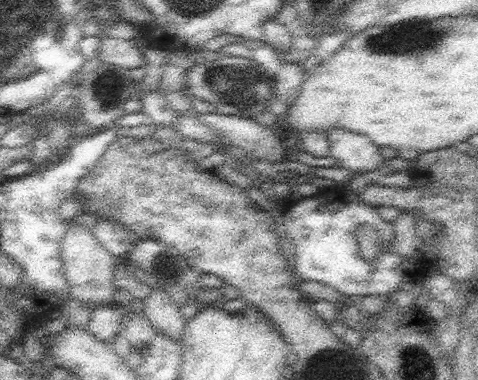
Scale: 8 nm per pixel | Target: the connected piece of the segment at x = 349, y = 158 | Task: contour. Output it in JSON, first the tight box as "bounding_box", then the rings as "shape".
{"bounding_box":[327,128,384,174],"shape":[[[330,128],[327,131],[330,142],[330,156],[337,161],[336,166],[361,174],[374,171],[384,164],[380,146],[367,135],[351,132],[346,128]]]}

